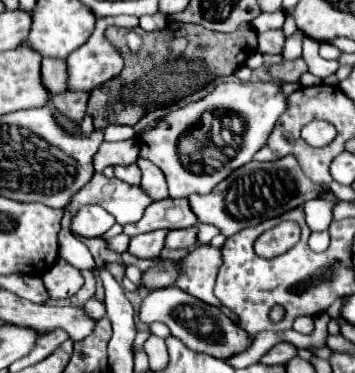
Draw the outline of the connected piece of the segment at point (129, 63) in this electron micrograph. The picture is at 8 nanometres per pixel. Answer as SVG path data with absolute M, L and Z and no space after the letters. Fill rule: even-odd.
M170 23L168 29L162 31L142 31L140 27L134 29L138 35L142 35L144 43L138 53L130 53L126 45L126 29L120 27L110 27L106 29L108 41L120 51L124 57L124 69L118 77L112 77L104 85L96 87L90 92L90 99L87 105L87 113L94 119L96 129L104 129L108 125L136 125L138 119L150 109L158 107L168 107L182 97L194 91L202 89L208 85L214 77L222 75L232 75L232 71L240 65L246 63L246 59L256 51L258 41L256 41L256 31L252 25L244 25L242 29L234 33L216 33L208 31L202 25L186 25L186 23ZM170 37L186 37L188 39L188 49L184 55L176 57L168 51L168 41Z

